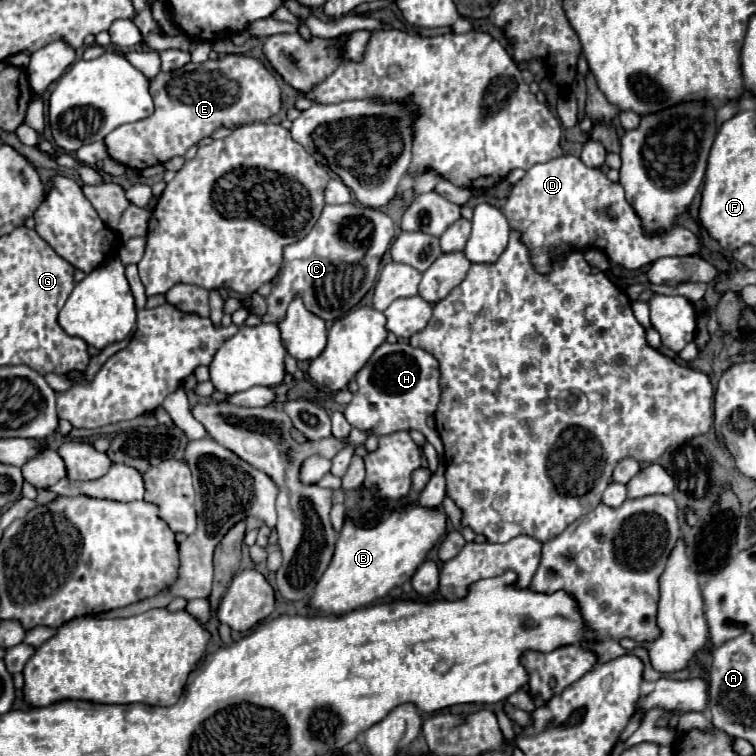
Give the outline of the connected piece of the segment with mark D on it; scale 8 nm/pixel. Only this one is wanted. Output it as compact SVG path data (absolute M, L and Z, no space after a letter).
M563 154L545 164L535 164L531 170L527 170L525 176L511 188L511 194L503 206L503 214L507 216L511 228L523 232L523 242L531 248L533 264L535 268L539 268L539 272L547 272L547 268L551 268L551 256L549 256L551 246L559 248L561 252L569 252L569 244L581 248L583 246L601 248L615 264L621 264L629 270L637 270L663 256L693 256L701 250L701 240L697 238L697 234L683 226L677 226L661 236L651 238L645 236L639 216L625 200L623 186L619 182L611 182L603 170L589 168L577 156L571 154Z

